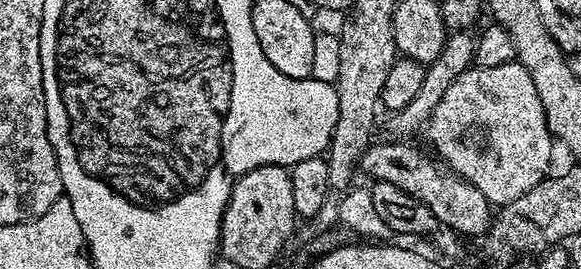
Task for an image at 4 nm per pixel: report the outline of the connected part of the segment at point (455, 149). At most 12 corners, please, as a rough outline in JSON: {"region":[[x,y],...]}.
{"region":[[517,60],[466,69],[428,122],[491,206],[551,172],[556,141]]}

